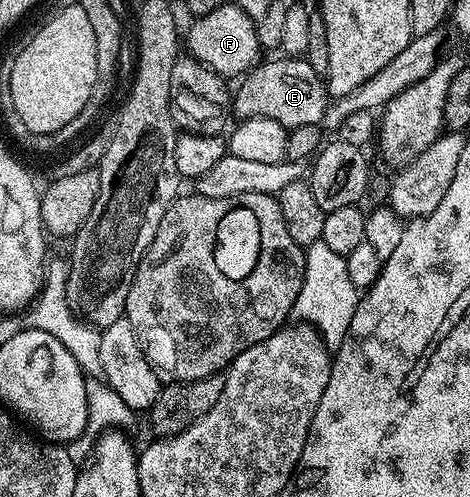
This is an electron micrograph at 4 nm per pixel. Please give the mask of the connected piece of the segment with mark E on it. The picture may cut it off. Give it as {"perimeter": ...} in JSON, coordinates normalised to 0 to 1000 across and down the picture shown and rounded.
{"perimeter":[[[651,117],[600,119],[562,119],[506,163],[509,179],[496,185],[498,231],[504,229],[509,241],[581,237],[613,262],[651,249],[679,249],[700,207],[689,155],[657,133]]]}

